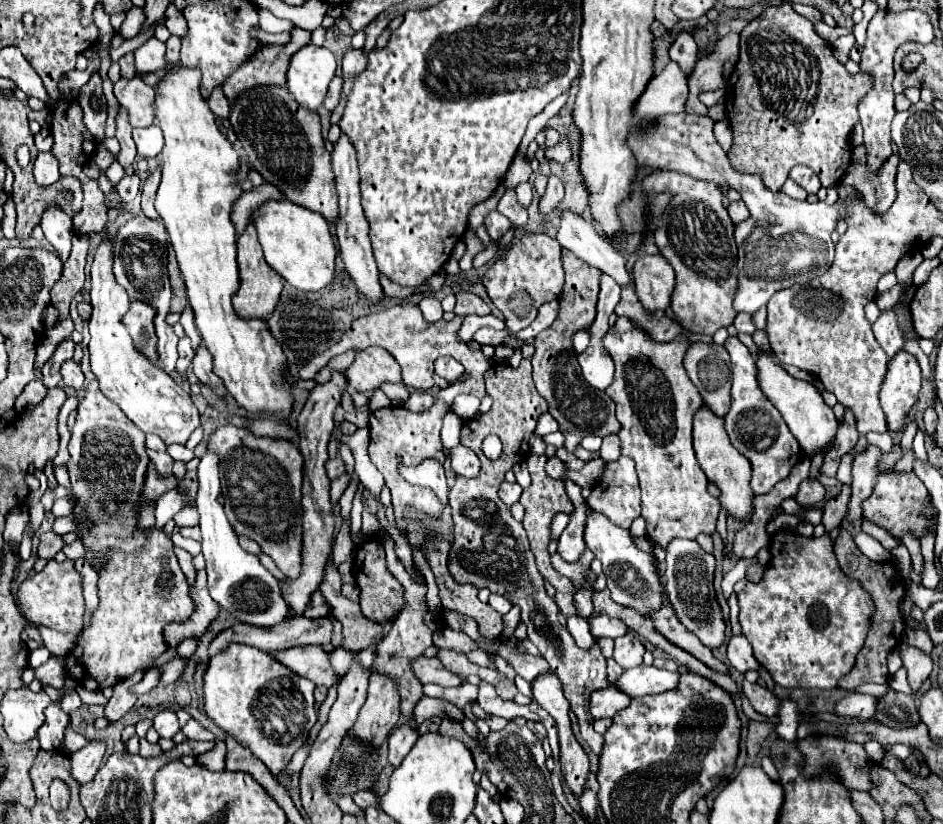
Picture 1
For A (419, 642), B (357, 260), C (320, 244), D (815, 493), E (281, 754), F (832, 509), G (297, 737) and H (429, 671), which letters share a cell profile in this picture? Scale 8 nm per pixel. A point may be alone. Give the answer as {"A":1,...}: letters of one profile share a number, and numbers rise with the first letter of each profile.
{"A":1,"B":2,"C":3,"D":4,"E":5,"F":6,"G":5,"H":7}

